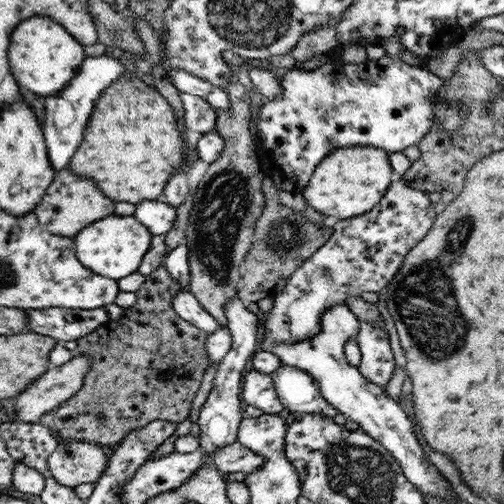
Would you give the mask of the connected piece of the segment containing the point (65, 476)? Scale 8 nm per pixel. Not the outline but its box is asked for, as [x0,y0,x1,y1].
[47,441,108,488]

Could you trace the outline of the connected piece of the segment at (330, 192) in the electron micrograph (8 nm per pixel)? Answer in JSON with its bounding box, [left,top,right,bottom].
[300,145,394,220]

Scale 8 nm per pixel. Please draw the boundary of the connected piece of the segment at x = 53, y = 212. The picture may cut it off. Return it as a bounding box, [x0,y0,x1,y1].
[33,167,115,238]

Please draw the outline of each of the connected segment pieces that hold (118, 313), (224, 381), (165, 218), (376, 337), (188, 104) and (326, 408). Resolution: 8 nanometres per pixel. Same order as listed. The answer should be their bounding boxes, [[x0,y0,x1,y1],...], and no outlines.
[[25,303,125,343],[197,295,261,454],[133,199,177,235],[355,322,397,386],[181,92,217,135],[271,363,339,417]]

